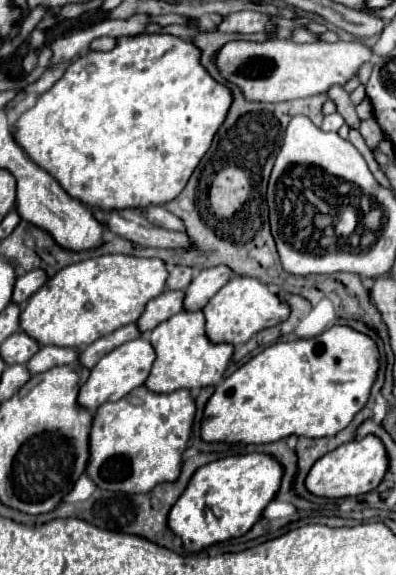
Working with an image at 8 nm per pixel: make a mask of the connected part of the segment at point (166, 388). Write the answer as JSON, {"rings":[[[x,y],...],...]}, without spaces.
{"rings":[[[181,311],[171,319],[159,323],[149,341],[157,353],[157,359],[151,367],[151,373],[145,381],[145,387],[153,393],[171,393],[177,389],[201,389],[207,385],[217,385],[223,379],[229,357],[233,355],[233,345],[219,343],[213,345],[205,335],[205,317],[201,311],[189,313]]]}

